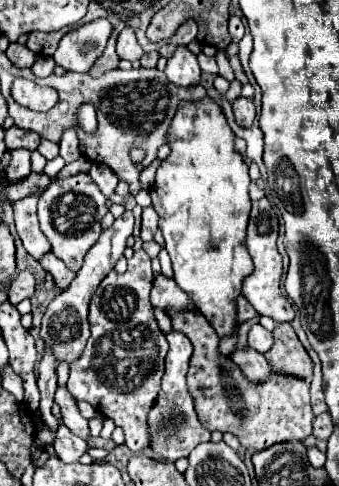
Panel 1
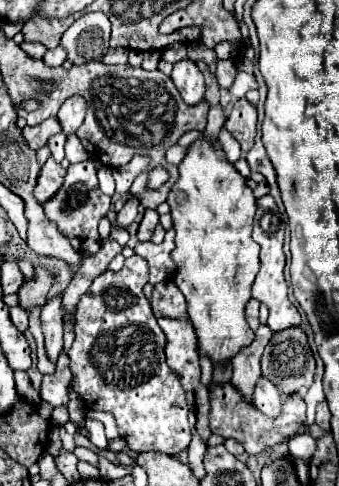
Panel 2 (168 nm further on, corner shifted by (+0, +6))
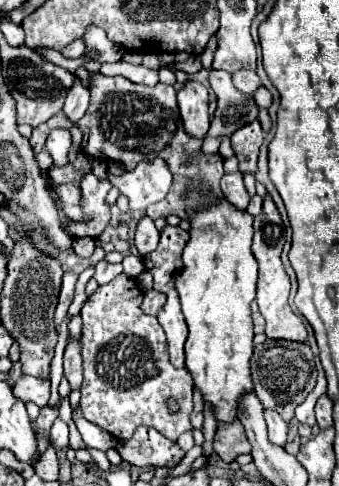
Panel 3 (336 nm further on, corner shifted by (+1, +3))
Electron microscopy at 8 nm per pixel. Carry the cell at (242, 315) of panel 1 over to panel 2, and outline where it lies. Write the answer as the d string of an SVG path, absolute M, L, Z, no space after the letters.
M251 299L251 301L247 303L247 323L249 323L249 327L251 327L253 331L257 331L257 327L261 325L261 323L259 323L259 301L257 301L257 299Z

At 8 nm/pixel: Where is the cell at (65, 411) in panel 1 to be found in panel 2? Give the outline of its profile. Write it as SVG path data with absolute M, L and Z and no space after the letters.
M64 351L58 357L56 370L53 375L43 375L41 379L41 399L51 403L53 407L57 405L67 405L69 395L67 395L67 385L71 379L71 369L69 368L70 360Z

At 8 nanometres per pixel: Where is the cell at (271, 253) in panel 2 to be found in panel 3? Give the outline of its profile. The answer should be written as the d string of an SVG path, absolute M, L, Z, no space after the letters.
M264 198L262 212L254 218L254 242L252 242L252 252L260 264L260 274L258 274L258 294L256 302L260 306L260 312L266 320L266 336L276 338L276 340L296 340L296 342L306 342L306 328L302 320L292 312L288 304L288 294L290 294L290 280L286 276L284 266L282 266L282 246L284 246L284 224L280 218L278 208L274 206L272 198Z

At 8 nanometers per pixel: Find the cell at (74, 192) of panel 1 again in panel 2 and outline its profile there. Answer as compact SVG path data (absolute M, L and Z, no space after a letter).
M91 159L69 167L63 187L51 201L43 203L43 209L45 209L45 215L59 227L59 231L71 241L71 245L79 253L97 253L101 249L101 237L97 233L97 225L109 213L111 197L99 191L97 169Z

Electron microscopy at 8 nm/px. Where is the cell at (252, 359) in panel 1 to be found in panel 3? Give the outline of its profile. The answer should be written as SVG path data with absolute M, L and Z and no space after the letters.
M264 410L264 418L268 424L268 436L274 444L284 446L286 444L286 432L288 432L288 424L280 418L280 414L272 412L272 410Z

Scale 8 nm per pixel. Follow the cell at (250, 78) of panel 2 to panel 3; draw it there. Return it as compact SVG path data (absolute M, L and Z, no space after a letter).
M260 86L260 88L252 94L252 98L254 98L254 102L256 102L258 106L262 106L262 108L268 108L268 106L272 104L272 94L270 94L264 86Z

